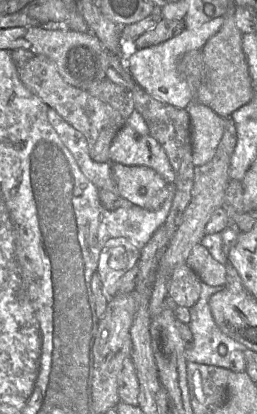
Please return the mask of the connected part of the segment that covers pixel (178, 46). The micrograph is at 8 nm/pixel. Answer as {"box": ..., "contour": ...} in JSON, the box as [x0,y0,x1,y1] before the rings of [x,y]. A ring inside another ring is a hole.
{"box":[126,16,224,109],"contour":[[[224,16],[213,18],[199,28],[185,29],[178,36],[152,47],[133,50],[126,46],[126,67],[136,83],[151,96],[178,108],[187,109],[192,102],[192,92],[177,72],[178,58],[188,51],[202,50],[207,41],[221,29],[224,20]]]}

